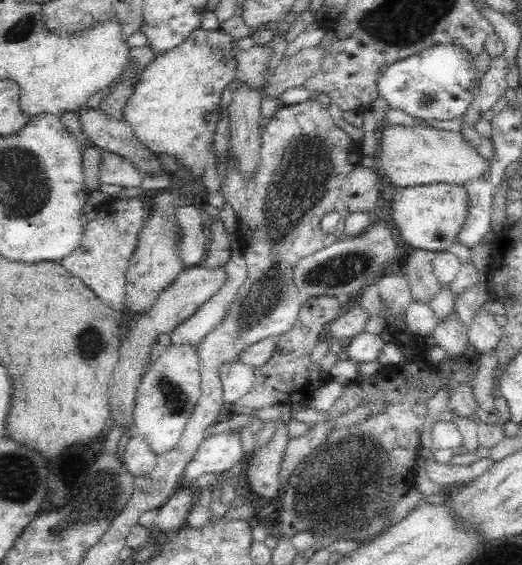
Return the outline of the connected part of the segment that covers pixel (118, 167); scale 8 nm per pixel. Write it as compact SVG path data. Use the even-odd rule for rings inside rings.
M103 151L99 171L99 185L140 187L143 175L127 158Z

